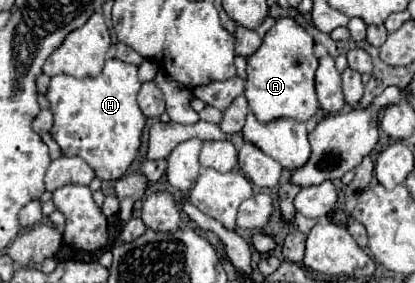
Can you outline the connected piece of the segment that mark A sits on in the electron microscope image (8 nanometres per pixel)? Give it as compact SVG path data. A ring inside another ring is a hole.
M279 18L265 34L261 48L251 54L251 58L247 58L245 98L249 102L249 110L259 122L271 122L275 118L295 118L299 122L307 122L317 114L317 56L313 46L315 40L303 26L299 26L293 18Z

